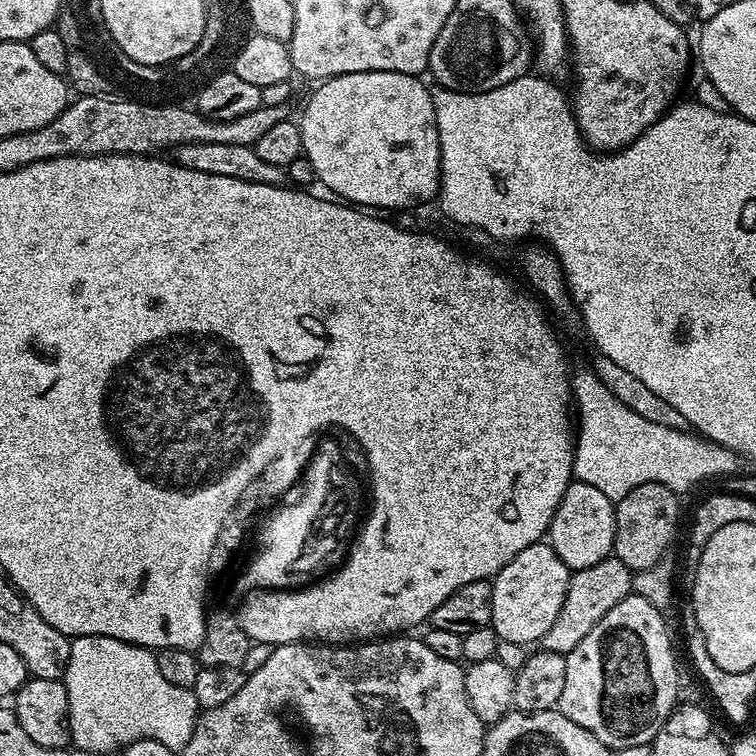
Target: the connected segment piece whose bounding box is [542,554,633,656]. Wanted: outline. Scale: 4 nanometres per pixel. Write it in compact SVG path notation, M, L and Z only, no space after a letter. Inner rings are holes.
M616 555L608 556L602 562L594 566L577 568L572 572L572 577L566 590L566 602L562 602L562 610L558 610L558 618L554 618L554 626L546 630L542 641L543 651L557 652L567 656L618 602L622 602L627 596L633 595L632 569L627 568Z

